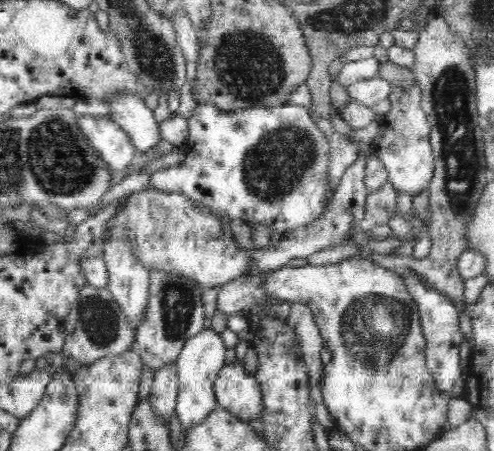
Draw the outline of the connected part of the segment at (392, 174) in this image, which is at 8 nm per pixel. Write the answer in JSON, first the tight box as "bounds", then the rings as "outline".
{"bounds":[371,82,435,196],"outline":[[[414,82],[410,88],[393,86],[388,97],[391,108],[379,119],[379,131],[371,142],[371,148],[388,173],[389,183],[399,192],[410,196],[420,194],[432,180],[435,158],[431,147],[431,124],[421,107],[421,88]]]}

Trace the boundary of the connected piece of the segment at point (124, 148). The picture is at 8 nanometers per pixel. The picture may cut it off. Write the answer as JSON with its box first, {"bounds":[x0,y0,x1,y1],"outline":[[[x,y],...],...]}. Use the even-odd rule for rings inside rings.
{"bounds":[77,115,136,172],"outline":[[[79,115],[77,126],[87,138],[89,146],[107,165],[109,172],[122,172],[129,166],[136,154],[136,147],[130,137],[112,118]]]}

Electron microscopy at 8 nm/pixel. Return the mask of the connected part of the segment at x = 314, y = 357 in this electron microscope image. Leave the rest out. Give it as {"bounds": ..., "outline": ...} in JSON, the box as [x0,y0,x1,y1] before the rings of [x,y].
{"bounds":[287,302,325,402],"outline":[[[299,302],[290,303],[290,314],[287,316],[287,321],[290,328],[294,328],[294,332],[300,338],[300,348],[302,348],[302,357],[306,364],[307,377],[311,382],[309,396],[316,402],[322,402],[319,377],[323,378],[324,366],[321,362],[320,351],[325,348],[324,339],[320,335],[320,329],[314,321],[310,307]]]}

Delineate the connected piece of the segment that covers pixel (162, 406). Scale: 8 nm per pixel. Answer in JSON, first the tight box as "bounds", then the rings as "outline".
{"bounds":[150,364,179,420],"outline":[[[168,364],[155,372],[150,399],[156,414],[163,414],[167,420],[175,414],[179,383],[177,364]]]}

